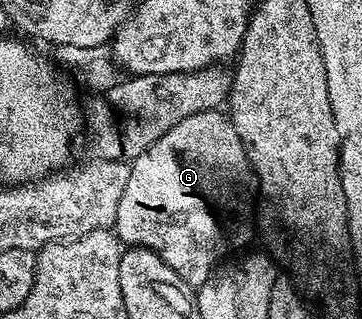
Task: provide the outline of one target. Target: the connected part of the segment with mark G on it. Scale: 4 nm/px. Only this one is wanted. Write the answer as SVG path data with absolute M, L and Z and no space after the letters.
M221 110L192 114L191 117L184 118L177 126L172 126L171 130L163 134L154 145L147 147L143 154L131 160L131 178L127 178L123 198L119 198L119 214L115 231L122 245L146 248L159 254L159 258L163 258L163 262L167 262L167 266L171 266L171 270L175 270L175 274L183 278L183 282L187 282L196 290L203 286L203 282L207 282L209 275L218 267L217 259L228 250L229 244L241 248L248 242L249 211L253 208L253 196L255 200L255 173L250 165L249 155L245 152L245 143L239 138L239 134L235 134L232 119Z

